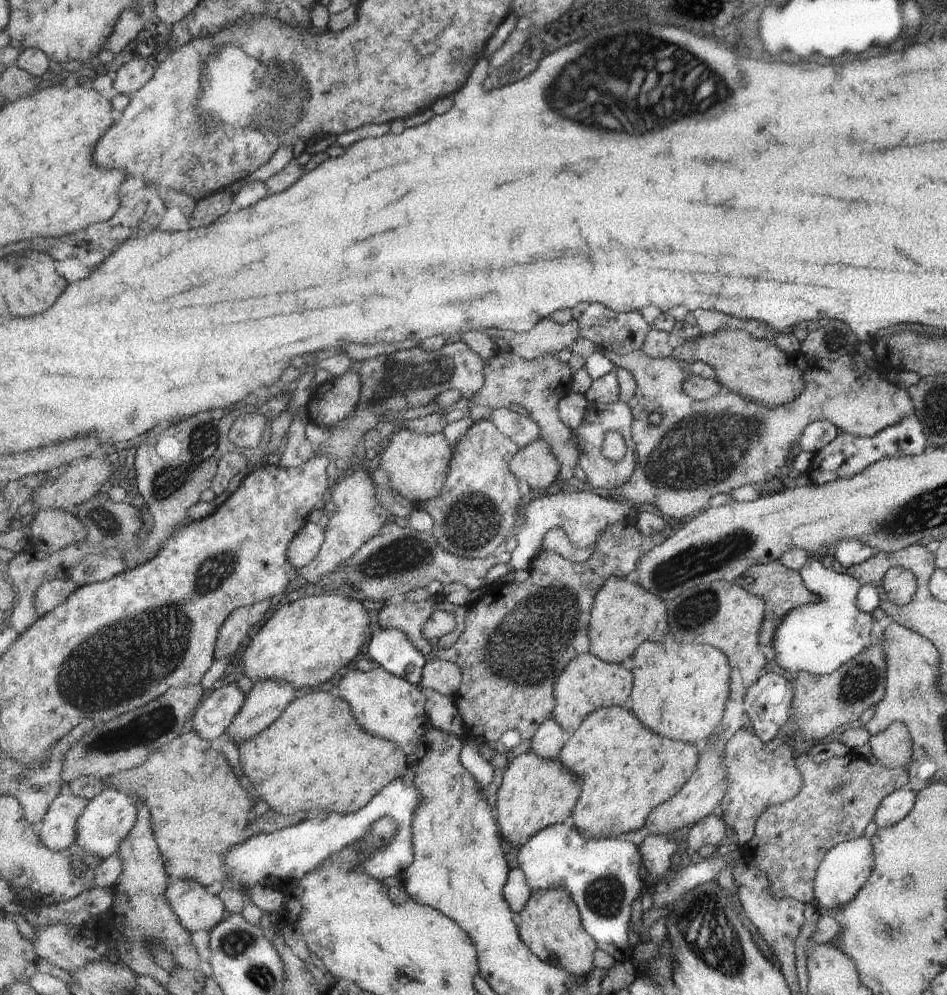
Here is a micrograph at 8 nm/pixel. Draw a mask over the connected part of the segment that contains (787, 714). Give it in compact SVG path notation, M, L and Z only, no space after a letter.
M780 672L761 675L749 688L741 712L748 714L751 726L762 742L784 735L782 726L791 720L793 696L793 684Z

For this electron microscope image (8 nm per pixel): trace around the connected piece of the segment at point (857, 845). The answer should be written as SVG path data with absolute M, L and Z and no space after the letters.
M864 836L836 844L824 856L814 878L815 905L820 912L830 912L856 898L866 884L874 866L874 850L869 838Z

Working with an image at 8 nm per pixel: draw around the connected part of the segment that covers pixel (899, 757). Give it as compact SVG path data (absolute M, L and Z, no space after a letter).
M894 721L883 732L870 737L871 753L888 770L908 769L912 758L912 740L904 722Z

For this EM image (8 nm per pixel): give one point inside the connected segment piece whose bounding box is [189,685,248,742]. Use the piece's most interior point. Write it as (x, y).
(216, 714)

